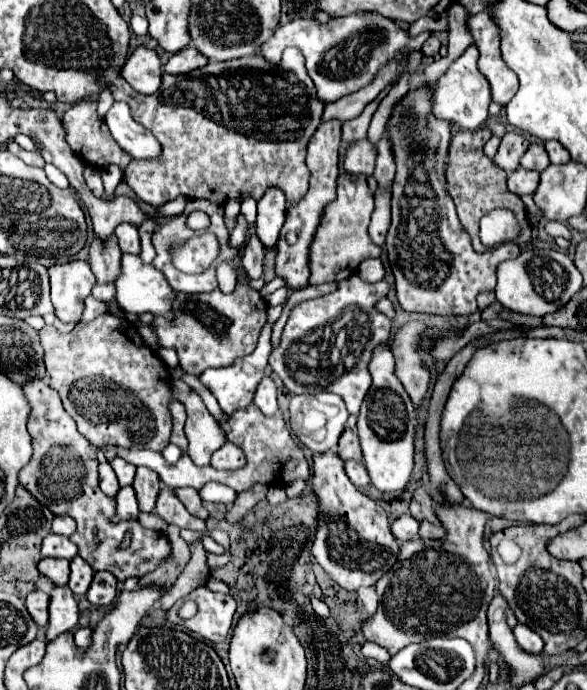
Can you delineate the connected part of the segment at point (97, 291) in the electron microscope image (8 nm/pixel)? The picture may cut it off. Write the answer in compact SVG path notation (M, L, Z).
M96 283L92 289L92 295L100 301L112 301L116 295L116 289L112 283Z

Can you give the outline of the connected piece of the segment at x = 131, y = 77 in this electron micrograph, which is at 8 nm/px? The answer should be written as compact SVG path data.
M136 47L134 53L128 57L126 65L122 67L122 77L144 95L152 95L160 87L162 77L162 63L156 51L148 47Z

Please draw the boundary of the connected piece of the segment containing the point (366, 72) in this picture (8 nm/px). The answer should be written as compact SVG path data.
M364 11L364 13L330 19L326 25L316 25L316 21L312 19L294 19L278 27L272 39L268 39L264 47L260 47L258 55L268 59L268 63L280 67L282 51L286 47L300 49L306 59L306 71L316 85L318 99L322 103L332 103L332 101L338 101L340 97L356 93L360 87L366 87L378 75L380 67L384 67L384 63L390 63L392 59L396 59L396 55L404 55L400 59L398 77L392 81L392 85L396 85L408 67L410 51L420 51L422 43L428 37L430 33L408 37L408 33L400 29L392 19L376 15L372 11L368 13Z

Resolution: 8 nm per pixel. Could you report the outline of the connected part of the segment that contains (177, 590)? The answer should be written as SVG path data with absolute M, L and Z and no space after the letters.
M198 541L188 565L184 567L184 571L180 573L176 583L172 587L168 587L166 593L160 597L160 609L168 611L178 599L186 597L192 589L208 583L208 573L210 573L210 569L206 565L206 551L204 551L202 541Z

